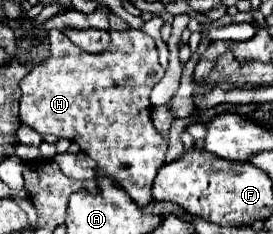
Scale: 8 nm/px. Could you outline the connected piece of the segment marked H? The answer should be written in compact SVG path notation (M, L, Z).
M50 29L48 45L50 57L40 61L30 75L20 81L22 97L20 97L20 121L40 135L56 135L66 137L80 145L80 151L98 163L96 177L108 177L116 181L138 205L146 205L152 201L152 191L148 191L148 181L152 181L158 169L164 165L164 153L168 143L160 137L150 119L150 91L164 77L164 69L158 63L156 43L150 35L138 29L126 31L110 31L112 43L104 53L86 53L78 49L62 31Z

